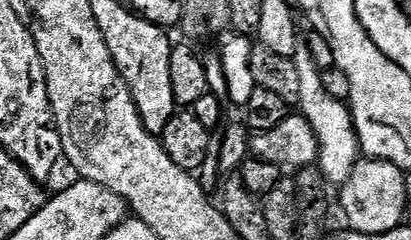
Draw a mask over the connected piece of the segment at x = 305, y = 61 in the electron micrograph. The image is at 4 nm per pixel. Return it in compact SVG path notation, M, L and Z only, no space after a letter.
M300 44L294 56L294 64L297 68L297 77L301 79L301 92L297 103L298 113L307 119L311 130L315 134L315 145L317 147L317 169L332 187L342 187L349 180L356 162L360 161L361 151L359 149L359 137L355 134L355 123L351 120L351 112L346 101L329 96L323 87L323 75L318 64L313 60L306 44Z

